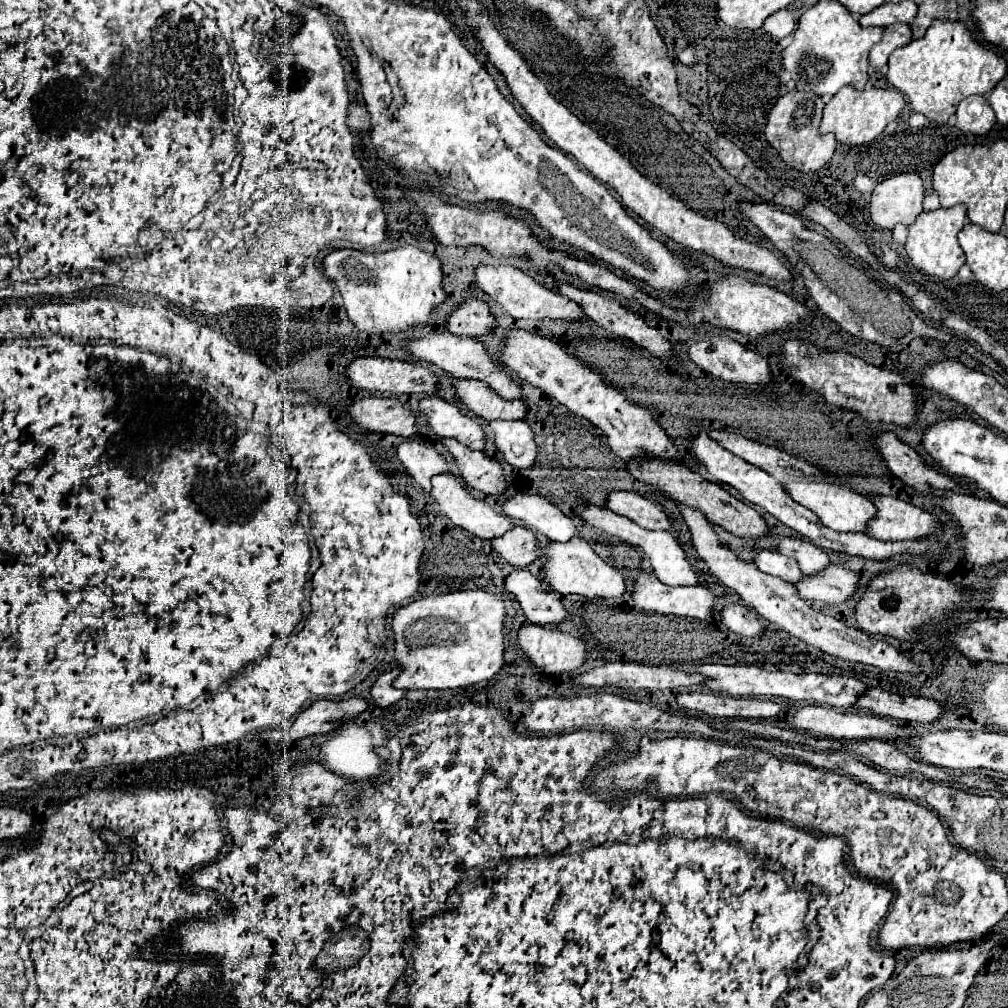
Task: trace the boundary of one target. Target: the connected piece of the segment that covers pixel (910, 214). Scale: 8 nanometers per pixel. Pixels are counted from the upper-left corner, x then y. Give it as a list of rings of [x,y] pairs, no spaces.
[[[900,172],[880,182],[870,200],[870,216],[876,226],[892,230],[896,224],[910,226],[922,212],[924,182],[914,172]]]

